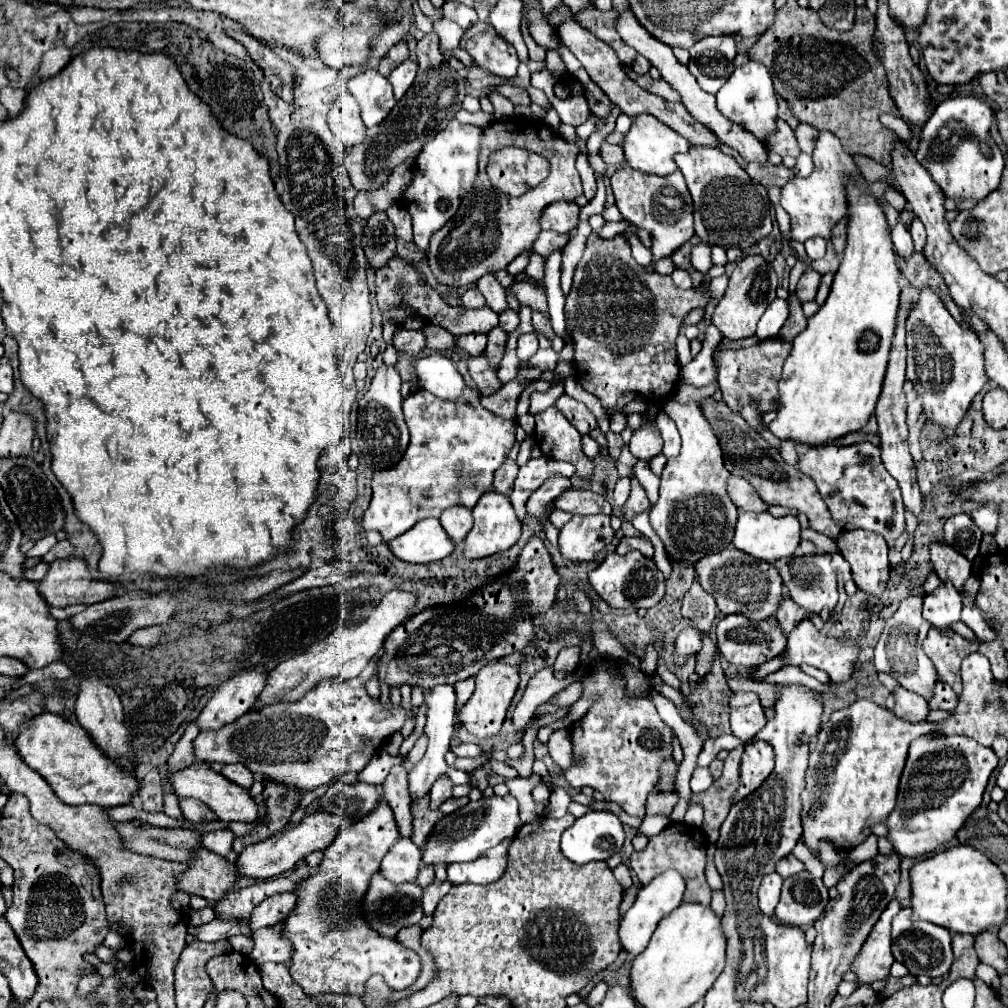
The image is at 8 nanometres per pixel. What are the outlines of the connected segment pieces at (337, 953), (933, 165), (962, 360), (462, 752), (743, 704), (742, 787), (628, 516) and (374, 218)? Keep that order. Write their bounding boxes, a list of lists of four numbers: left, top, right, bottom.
[[284,800,420,996],[916,96,1004,198],[906,288,990,438],[450,743,483,758],[730,692,766,742],[732,742,774,804],[624,478,652,522],[362,212,396,272]]

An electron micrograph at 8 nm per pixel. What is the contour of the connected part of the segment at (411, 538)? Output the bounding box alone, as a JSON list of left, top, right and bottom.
[388,520,454,564]

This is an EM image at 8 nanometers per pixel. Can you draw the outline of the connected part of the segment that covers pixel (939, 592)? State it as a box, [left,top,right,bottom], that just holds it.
[922,584,962,630]

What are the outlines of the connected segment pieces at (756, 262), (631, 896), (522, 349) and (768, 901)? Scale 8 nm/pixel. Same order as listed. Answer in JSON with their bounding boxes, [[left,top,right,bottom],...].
[[712,254,778,340],[619,885,640,916],[518,334,538,360],[758,872,782,916]]

